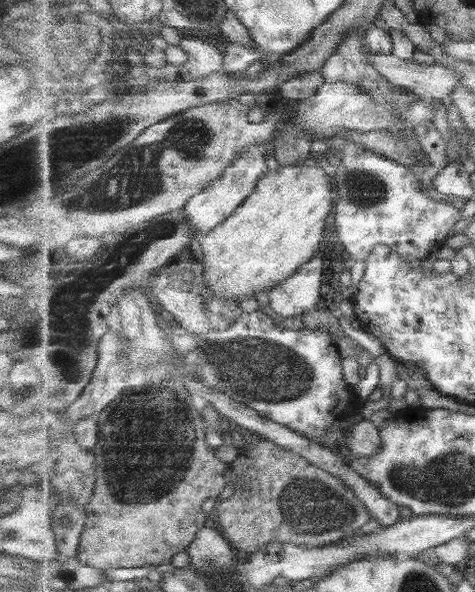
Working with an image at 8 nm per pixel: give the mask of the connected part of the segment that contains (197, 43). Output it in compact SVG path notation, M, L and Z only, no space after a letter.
M182 38L179 45L188 54L187 64L183 64L181 76L191 76L191 80L203 80L213 72L222 71L224 68L224 53L222 44L207 42L198 39Z

